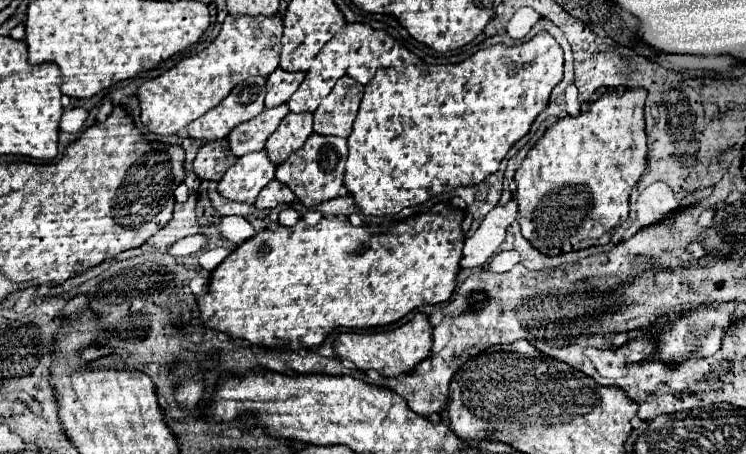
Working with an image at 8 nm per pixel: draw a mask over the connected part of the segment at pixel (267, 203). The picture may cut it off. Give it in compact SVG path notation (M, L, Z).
M272 181L268 183L268 187L264 187L264 191L260 191L258 199L256 199L256 207L258 209L270 209L270 207L276 207L276 205L282 205L282 203L292 203L296 199L296 195L292 191L288 191L290 187L286 187L284 183L280 181Z

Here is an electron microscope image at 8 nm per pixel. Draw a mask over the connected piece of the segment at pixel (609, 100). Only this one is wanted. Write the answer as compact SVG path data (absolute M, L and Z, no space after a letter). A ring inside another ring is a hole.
M626 89L622 95L616 91L606 91L600 93L596 101L590 103L588 111L582 111L578 115L568 115L564 119L558 119L558 123L554 123L552 127L546 129L546 133L538 139L538 143L528 151L526 159L522 161L522 165L516 169L514 181L516 181L516 201L518 201L518 223L520 223L520 233L544 255L560 255L560 253L568 253L568 251L578 251L578 249L586 249L592 245L602 245L610 241L610 233L622 225L628 219L628 197L630 191L634 189L634 185L638 183L638 179L642 177L642 173L646 171L646 157L648 157L648 147L646 147L646 131L644 131L644 101L646 101L648 91L646 89Z

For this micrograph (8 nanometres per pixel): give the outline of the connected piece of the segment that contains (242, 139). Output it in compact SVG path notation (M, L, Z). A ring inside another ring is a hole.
M282 103L278 107L272 109L264 109L260 115L256 115L256 119L250 119L248 123L240 123L240 127L236 127L232 131L232 135L228 135L230 147L234 151L234 155L246 155L250 151L260 151L264 149L266 139L278 129L280 121L290 113L288 105Z

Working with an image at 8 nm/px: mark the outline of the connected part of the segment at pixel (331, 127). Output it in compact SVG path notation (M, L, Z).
M344 75L314 111L314 131L320 135L348 137L364 93L364 85Z

